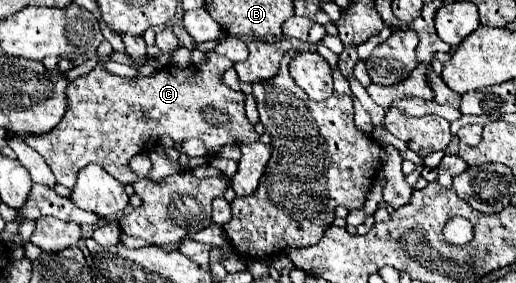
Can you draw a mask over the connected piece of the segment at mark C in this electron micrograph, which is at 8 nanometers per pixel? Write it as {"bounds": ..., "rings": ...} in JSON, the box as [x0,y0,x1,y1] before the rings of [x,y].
{"bounds":[20,52,258,188],"rings":[[[208,52],[208,62],[192,64],[184,70],[166,66],[154,76],[122,78],[106,72],[100,64],[88,74],[76,78],[66,88],[68,108],[58,126],[44,136],[20,136],[40,152],[54,172],[58,184],[72,188],[80,168],[88,164],[102,166],[120,182],[134,182],[128,160],[144,152],[148,142],[168,134],[174,142],[198,138],[206,146],[206,156],[216,158],[228,144],[258,142],[254,126],[244,114],[244,94],[220,82],[220,74],[232,66],[230,60]]]}

